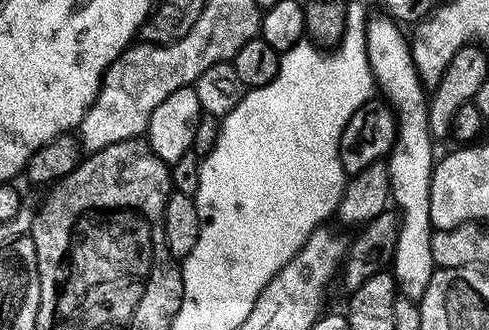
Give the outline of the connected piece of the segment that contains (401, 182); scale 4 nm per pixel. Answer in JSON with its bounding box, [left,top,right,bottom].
[367,18,437,301]

